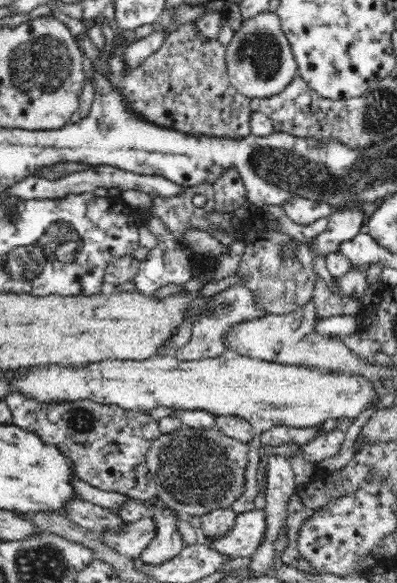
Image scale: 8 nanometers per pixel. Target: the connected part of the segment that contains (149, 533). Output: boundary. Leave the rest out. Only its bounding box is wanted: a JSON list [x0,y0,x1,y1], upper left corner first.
[100,515,156,561]

